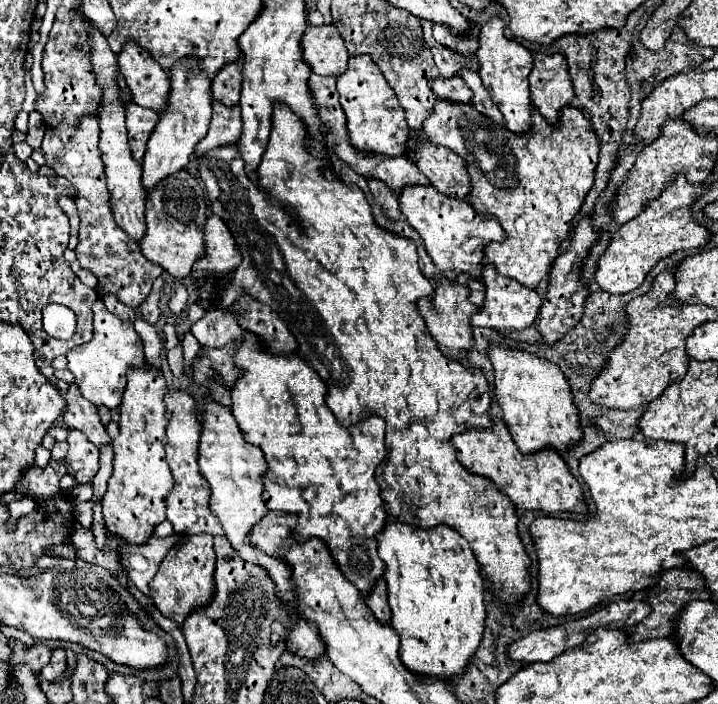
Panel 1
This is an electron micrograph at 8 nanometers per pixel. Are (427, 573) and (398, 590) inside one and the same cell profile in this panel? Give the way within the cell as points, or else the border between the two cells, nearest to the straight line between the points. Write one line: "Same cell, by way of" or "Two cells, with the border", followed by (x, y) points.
Same cell, by way of (411, 579)

